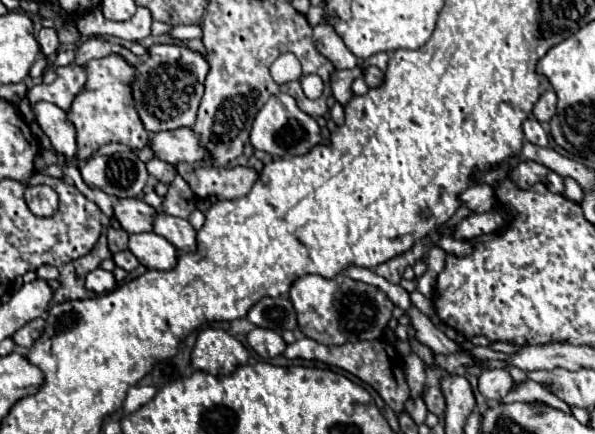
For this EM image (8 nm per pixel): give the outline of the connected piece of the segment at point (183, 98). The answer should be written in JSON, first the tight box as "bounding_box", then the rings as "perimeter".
{"bounding_box":[115,43,209,133],"perimeter":[[[175,43],[153,45],[141,57],[133,55],[129,49],[121,45],[115,45],[115,53],[127,59],[127,63],[131,63],[135,69],[135,79],[131,83],[133,101],[139,119],[143,121],[143,127],[147,131],[155,133],[155,131],[179,129],[179,127],[191,127],[195,123],[197,107],[203,97],[203,83],[209,71],[209,63],[201,53]]]}

